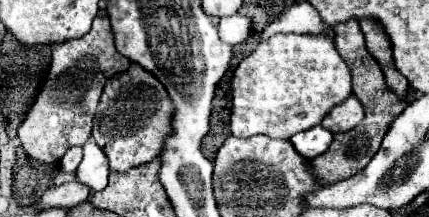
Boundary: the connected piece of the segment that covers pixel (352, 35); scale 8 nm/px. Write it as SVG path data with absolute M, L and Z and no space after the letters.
M348 20L348 22L334 26L334 44L336 44L336 50L340 52L340 56L344 58L344 62L348 64L348 68L352 70L354 96L362 102L366 118L354 130L348 130L344 134L334 134L332 146L324 154L320 154L316 160L310 162L310 168L312 168L312 174L316 176L316 180L326 182L326 184L334 184L338 180L346 180L348 176L362 172L368 166L368 162L372 160L372 156L378 152L382 138L386 136L394 118L408 106L408 100L400 100L392 90L388 90L378 62L368 54L366 46L364 46L364 36L362 36L356 20Z

